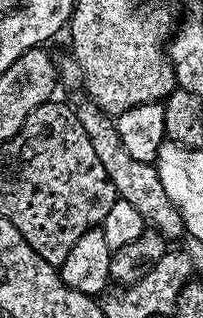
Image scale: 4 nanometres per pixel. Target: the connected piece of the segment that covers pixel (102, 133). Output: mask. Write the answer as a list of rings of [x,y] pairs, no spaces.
[[[82,100],[79,106],[73,107],[74,114],[84,124],[84,132],[88,132],[88,140],[92,140],[92,148],[96,152],[100,164],[104,164],[104,172],[112,180],[112,184],[118,189],[118,197],[128,200],[136,212],[146,222],[149,229],[162,235],[167,240],[183,237],[186,234],[186,225],[180,216],[180,212],[168,200],[168,192],[164,192],[164,184],[160,184],[157,165],[140,160],[132,160],[128,152],[120,144],[120,136],[114,127],[115,119],[109,114],[105,114],[95,102]]]

